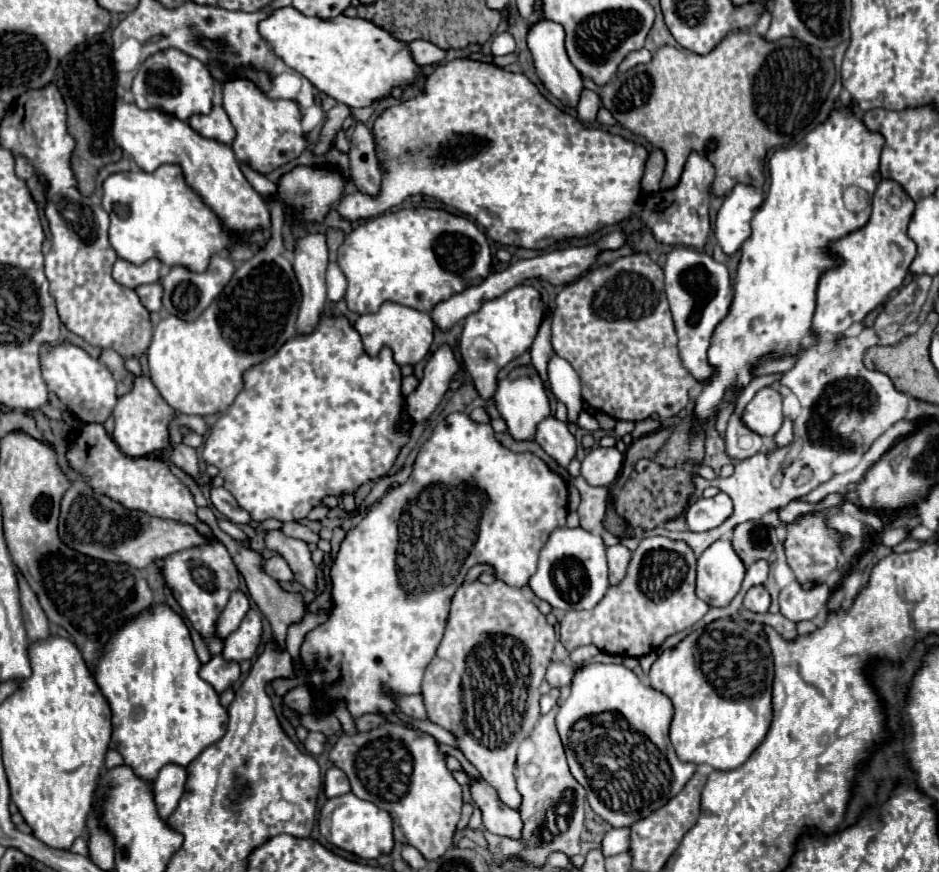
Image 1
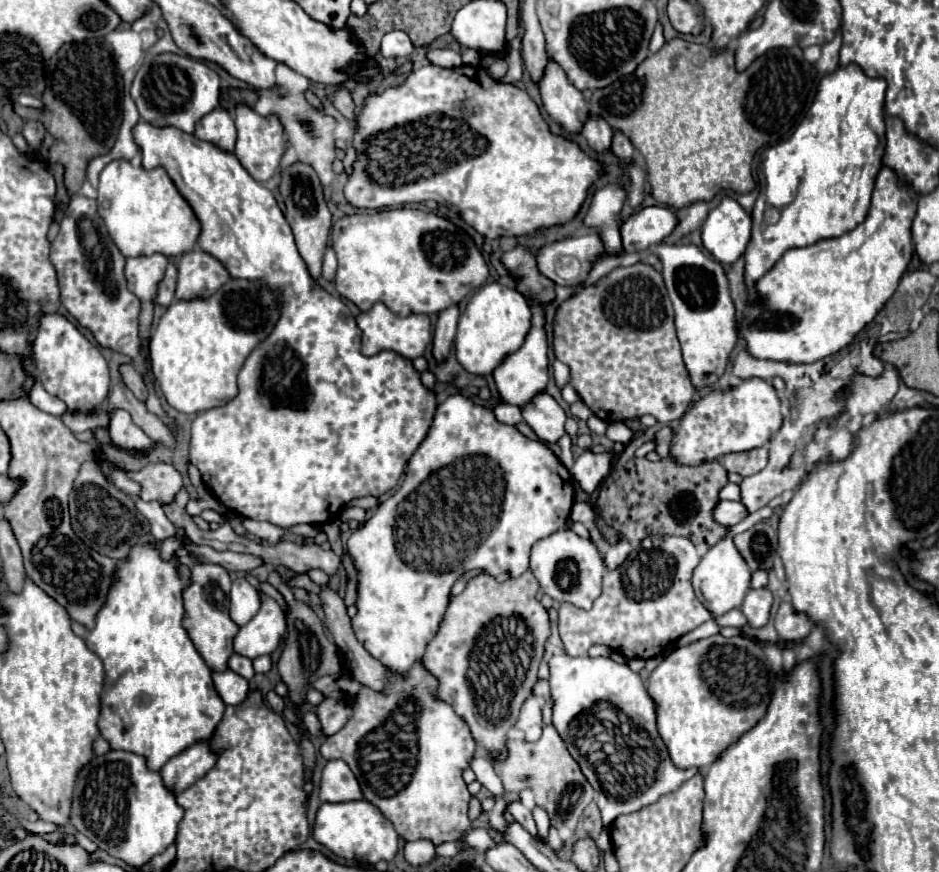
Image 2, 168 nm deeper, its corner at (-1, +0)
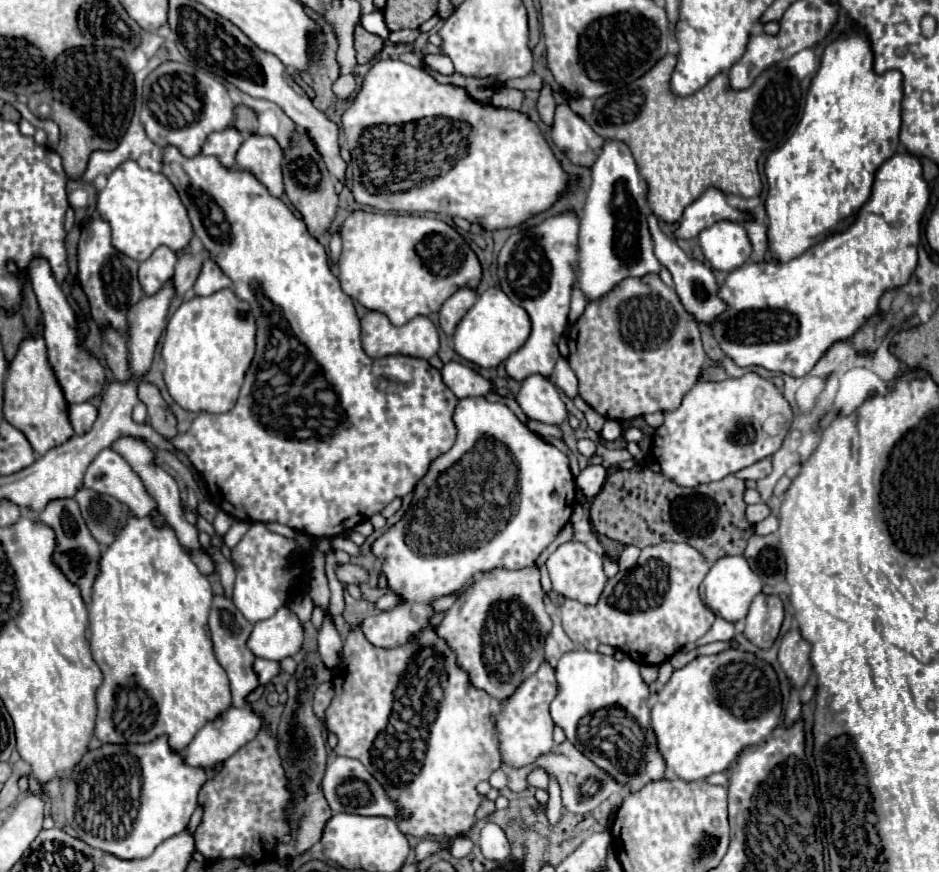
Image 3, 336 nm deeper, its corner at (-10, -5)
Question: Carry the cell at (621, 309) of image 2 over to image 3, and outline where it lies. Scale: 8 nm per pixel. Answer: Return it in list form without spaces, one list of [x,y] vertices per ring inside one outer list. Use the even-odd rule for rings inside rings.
[[[658,274],[648,278],[628,278],[620,290],[612,290],[600,302],[588,302],[584,314],[568,334],[568,362],[578,378],[578,394],[598,414],[608,420],[630,420],[648,412],[676,410],[680,398],[696,384],[706,360],[696,320],[684,310],[680,298]]]

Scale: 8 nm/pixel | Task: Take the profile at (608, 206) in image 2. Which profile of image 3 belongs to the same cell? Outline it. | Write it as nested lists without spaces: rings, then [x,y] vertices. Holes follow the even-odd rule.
[[[604,142],[598,160],[592,166],[592,186],[580,218],[578,234],[578,274],[574,286],[588,302],[600,300],[626,278],[658,274],[660,262],[654,256],[654,242],[648,230],[646,200],[648,184],[638,172],[632,152],[624,142]]]

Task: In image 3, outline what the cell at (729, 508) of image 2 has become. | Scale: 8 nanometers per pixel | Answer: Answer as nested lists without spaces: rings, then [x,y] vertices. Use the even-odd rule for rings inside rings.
[[[764,502],[746,508],[746,518],[748,518],[748,522],[752,522],[752,524],[758,524],[760,520],[764,520],[764,518],[768,518],[768,516],[770,516],[770,508],[768,508]]]

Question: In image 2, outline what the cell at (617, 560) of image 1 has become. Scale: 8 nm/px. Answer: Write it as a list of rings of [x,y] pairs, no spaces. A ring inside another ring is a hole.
[[[619,539],[619,543],[615,543],[615,545],[607,551],[607,555],[605,555],[605,567],[607,567],[609,571],[617,569],[617,567],[627,559],[629,553],[631,553],[631,545],[629,545],[625,539]]]

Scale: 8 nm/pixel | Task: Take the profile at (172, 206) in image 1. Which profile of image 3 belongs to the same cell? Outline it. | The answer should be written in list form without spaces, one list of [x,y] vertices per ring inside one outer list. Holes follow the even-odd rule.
[[[134,160],[120,164],[110,176],[104,190],[98,192],[96,210],[112,228],[112,246],[132,260],[146,260],[160,244],[170,250],[182,250],[192,238],[192,224],[178,192],[162,172],[140,168]]]

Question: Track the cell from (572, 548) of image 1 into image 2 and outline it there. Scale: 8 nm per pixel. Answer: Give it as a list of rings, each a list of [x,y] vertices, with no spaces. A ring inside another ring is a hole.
[[[571,529],[555,531],[553,535],[539,539],[531,549],[531,571],[539,581],[545,595],[559,603],[573,603],[581,609],[591,609],[593,601],[603,589],[605,565],[591,539],[583,539]]]

